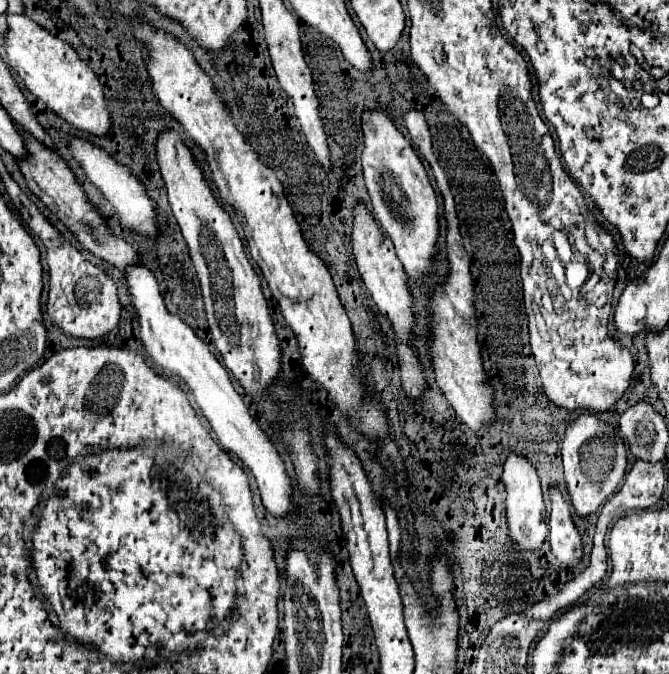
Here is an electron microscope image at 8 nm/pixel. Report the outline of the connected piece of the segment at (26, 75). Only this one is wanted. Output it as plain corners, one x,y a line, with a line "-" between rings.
8,14
6,52
10,66
22,78
26,88
64,122
98,138
112,138
114,132
110,122
110,108
106,104
102,84
88,62
84,62
68,42
52,36
28,16

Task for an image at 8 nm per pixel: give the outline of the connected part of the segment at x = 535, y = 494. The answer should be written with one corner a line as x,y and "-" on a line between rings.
510,454
504,462
504,472
502,472
502,482
506,486
508,498
506,498
506,512
508,512
508,528
510,528
510,536
512,540
520,546
520,548
530,548
530,550
538,550
542,548
548,528
546,528
546,520
544,520
544,496
540,490
540,480
536,474
536,468
532,466
532,462
520,454

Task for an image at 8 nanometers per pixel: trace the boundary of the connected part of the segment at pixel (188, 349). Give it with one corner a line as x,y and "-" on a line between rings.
146,266
126,268
124,278
126,278
128,292
132,296
132,304
140,320
140,334
142,334
142,342
148,356
158,366
174,372
190,386
196,398
196,404
200,406
202,414
210,422
220,444
228,452
238,456
244,462
244,466
256,476
264,508
276,518
290,516
290,512
294,510
294,500
292,500
294,488
286,474
284,462
278,454
278,448
272,442
272,438
264,434
264,430
258,426
256,418
250,416
248,406
244,404
242,396
234,390
226,368
216,360
216,356
208,350
208,346
194,334
194,330
186,322
182,322
178,316
168,314
162,294
158,290
158,282

